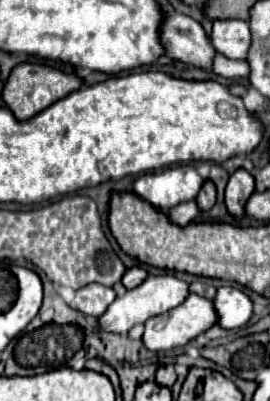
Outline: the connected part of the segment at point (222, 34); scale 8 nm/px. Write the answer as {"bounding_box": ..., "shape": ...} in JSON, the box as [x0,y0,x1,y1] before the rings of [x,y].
{"bounding_box":[210,19,250,59],"shape":[[[226,19],[214,21],[210,33],[212,47],[228,59],[246,59],[250,45],[250,29],[246,21]]]}

